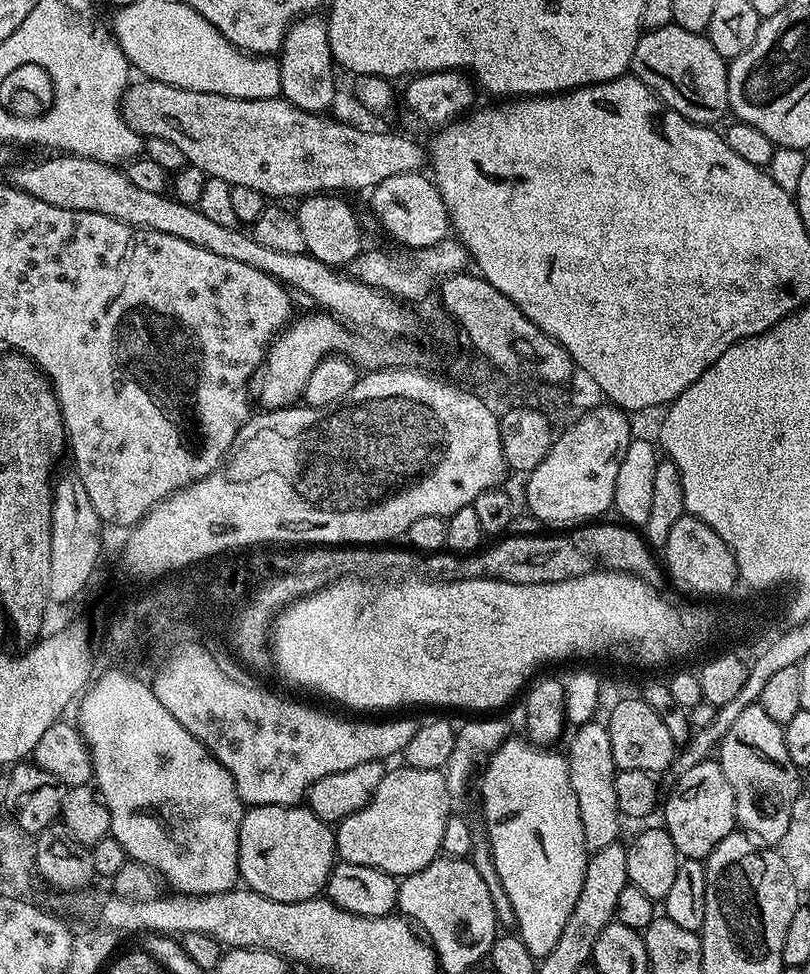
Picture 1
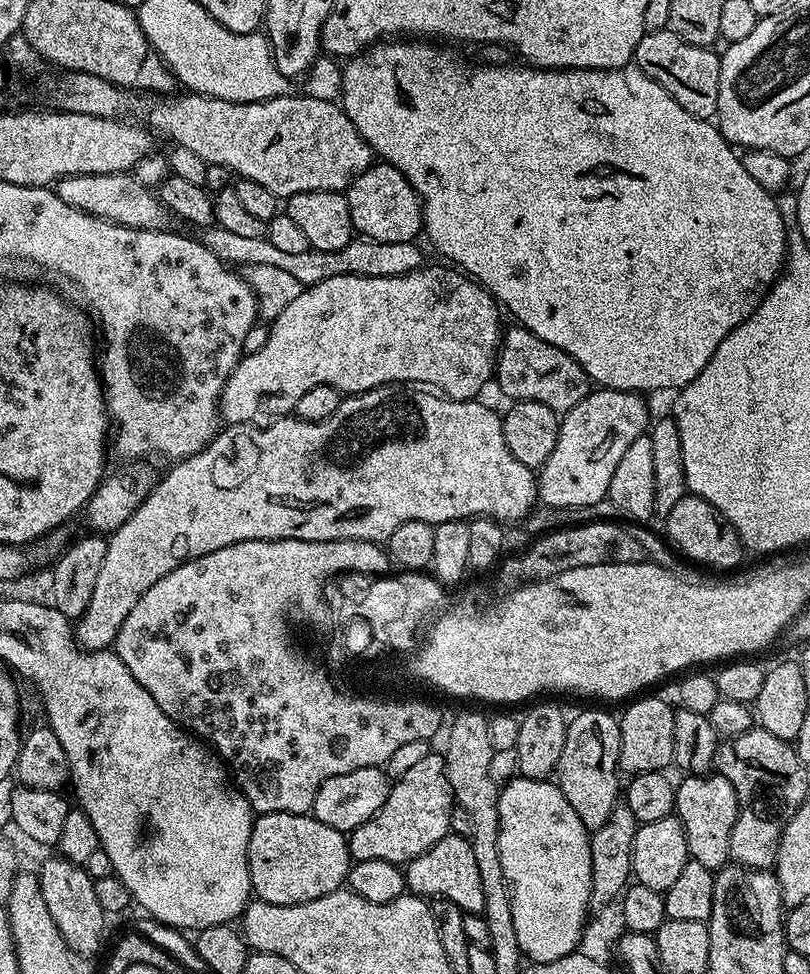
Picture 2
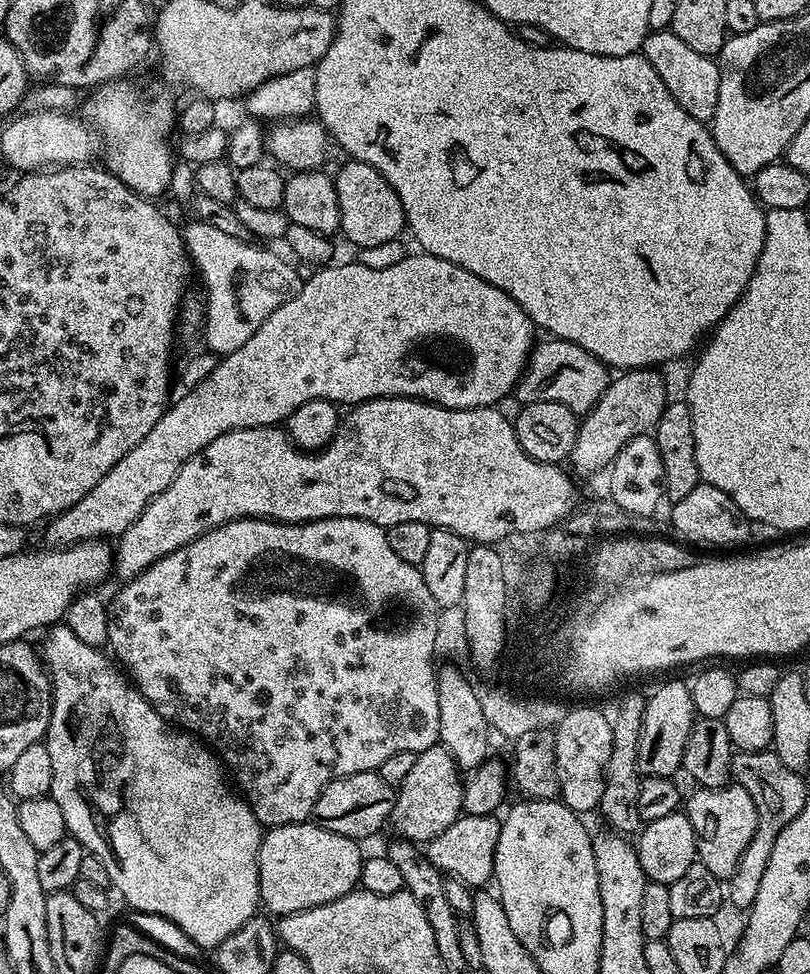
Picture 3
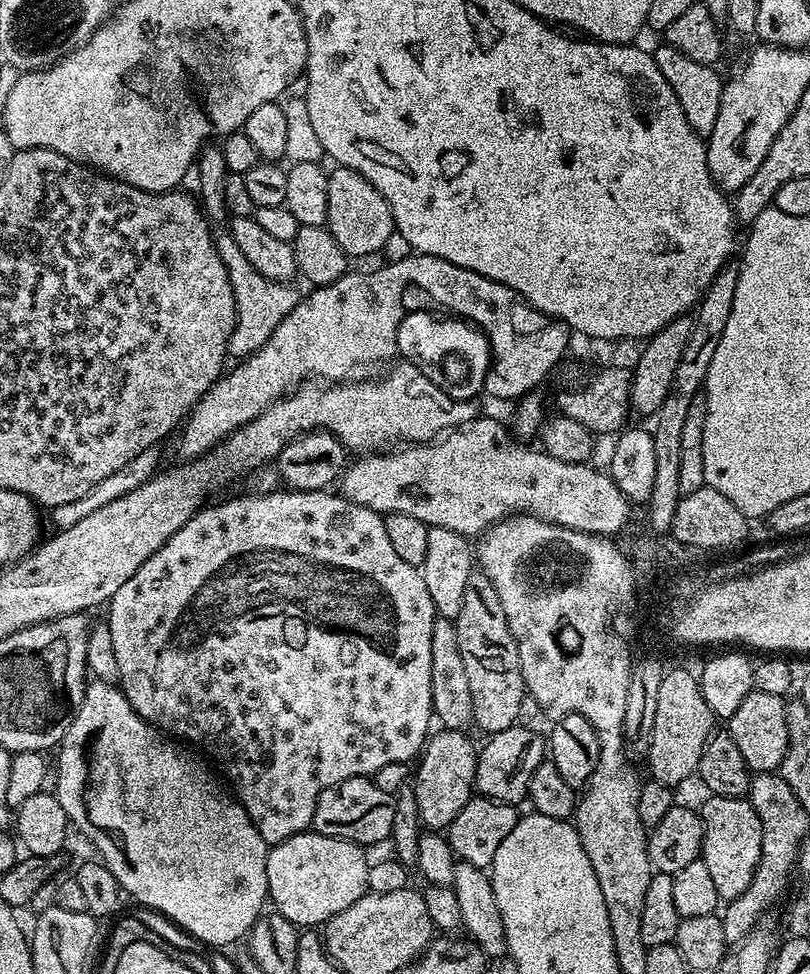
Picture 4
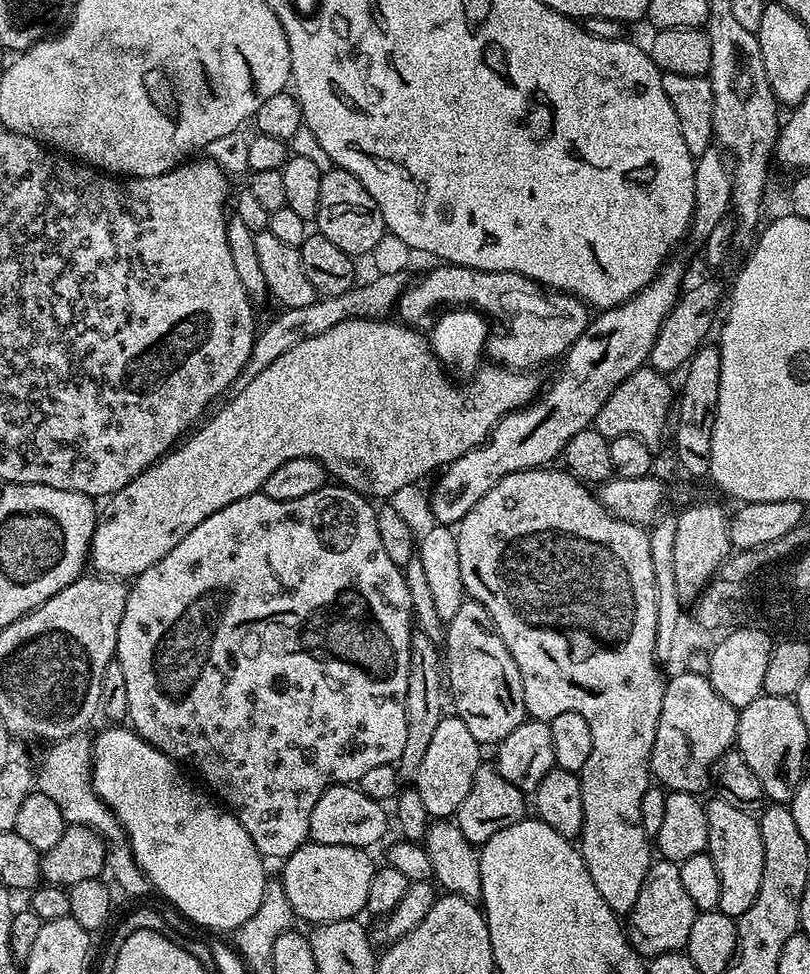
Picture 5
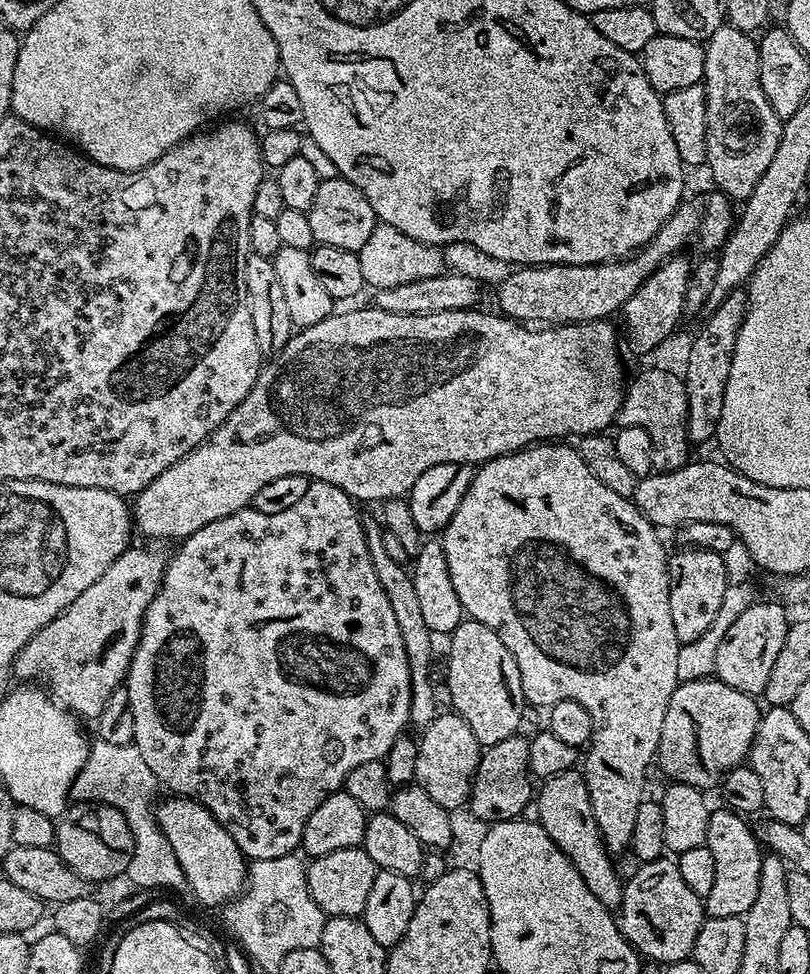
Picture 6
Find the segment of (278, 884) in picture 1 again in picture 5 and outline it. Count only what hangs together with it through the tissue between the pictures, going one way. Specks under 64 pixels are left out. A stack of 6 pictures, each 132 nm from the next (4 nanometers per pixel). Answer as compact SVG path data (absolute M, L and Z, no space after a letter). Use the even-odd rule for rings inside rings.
M306 842L294 854L290 854L284 861L284 893L292 907L293 917L309 920L309 925L315 926L326 922L339 920L355 920L367 909L370 882L376 873L377 865L372 864L369 853L363 848L354 846L326 846L315 842Z

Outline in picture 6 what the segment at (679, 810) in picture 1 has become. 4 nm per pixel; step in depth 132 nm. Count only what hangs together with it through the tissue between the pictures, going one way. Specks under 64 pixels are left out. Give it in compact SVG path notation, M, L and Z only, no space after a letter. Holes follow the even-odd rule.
M720 806L720 809L709 811L708 814L708 842L706 847L710 854L714 854L714 887L710 894L703 897L704 910L708 916L714 918L743 918L754 906L754 898L758 895L758 878L762 870L762 847L753 832L753 825L744 821L747 820L741 813L732 811L727 806Z

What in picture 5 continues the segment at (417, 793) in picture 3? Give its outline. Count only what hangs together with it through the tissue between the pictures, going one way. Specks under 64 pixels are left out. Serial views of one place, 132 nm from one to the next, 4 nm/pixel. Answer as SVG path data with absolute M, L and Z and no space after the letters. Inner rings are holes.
M444 714L431 737L430 746L422 757L421 768L417 770L414 787L422 803L426 806L429 817L452 818L462 806L466 794L470 794L470 786L474 782L474 774L482 763L482 745L470 734L466 722L455 714Z

